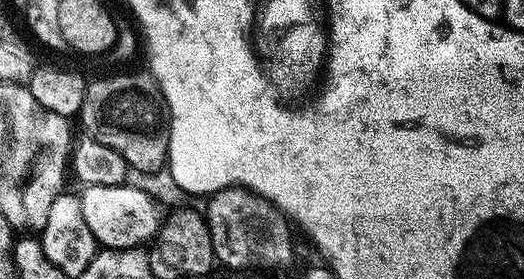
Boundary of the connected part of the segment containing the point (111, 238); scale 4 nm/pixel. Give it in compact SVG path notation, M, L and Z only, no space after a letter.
M97 184L82 187L79 194L81 213L85 216L85 224L89 224L89 232L93 232L100 247L108 250L134 250L150 243L159 233L165 218L162 213L159 215L158 204L141 187L131 185Z

